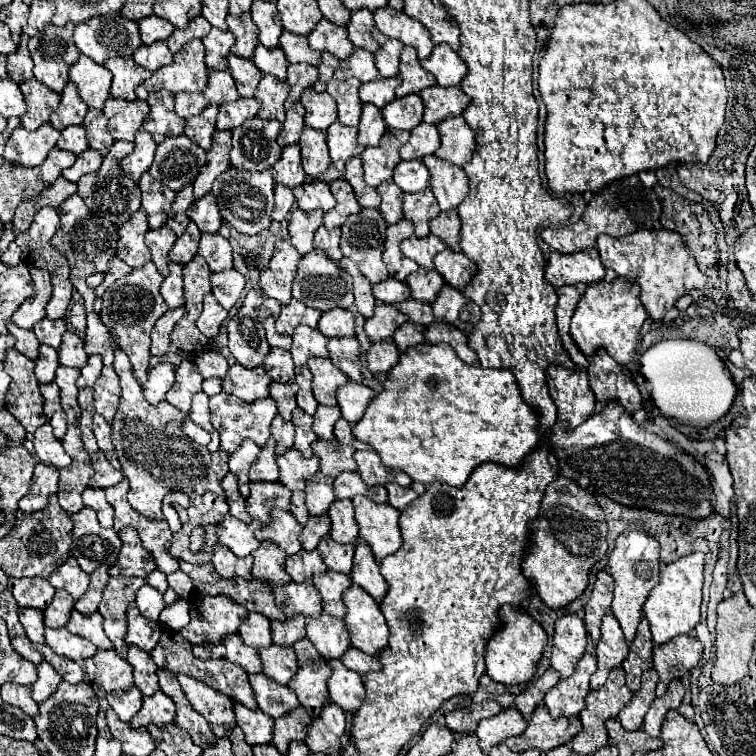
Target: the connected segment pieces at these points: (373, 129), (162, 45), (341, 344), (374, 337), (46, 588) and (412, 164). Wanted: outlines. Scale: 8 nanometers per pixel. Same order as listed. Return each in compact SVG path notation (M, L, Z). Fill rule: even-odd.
M364 104L358 124L358 142L362 146L378 146L384 132L386 132L386 122L382 112L374 108L374 104Z
M158 42L158 44L150 44L150 46L140 46L134 52L134 60L138 64L142 64L144 68L150 70L158 70L162 66L168 66L174 62L174 54L170 52L166 42Z
M356 336L330 338L330 340L328 340L328 356L330 356L330 360L332 360L352 382L362 382L358 352L360 352L360 342L356 340Z
M376 302L374 316L366 320L364 330L370 342L378 342L382 338L390 338L400 324L404 324L408 316L404 316L396 306L386 302Z
M42 577L9 578L8 588L14 594L18 606L34 606L44 610L50 606L50 600L54 598L52 584Z
M402 160L394 168L394 182L402 188L402 192L414 194L430 188L430 174L422 160Z

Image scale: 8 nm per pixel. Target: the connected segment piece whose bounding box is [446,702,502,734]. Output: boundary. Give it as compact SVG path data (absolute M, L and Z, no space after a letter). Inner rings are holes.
M486 702L486 704L456 710L456 712L448 712L446 714L446 728L456 734L474 734L480 720L484 720L488 716L496 716L500 710L502 708L498 704Z

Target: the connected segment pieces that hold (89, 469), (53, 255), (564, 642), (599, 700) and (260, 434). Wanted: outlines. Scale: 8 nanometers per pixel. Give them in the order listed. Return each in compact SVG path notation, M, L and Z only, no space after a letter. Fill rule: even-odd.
M68 426L68 432L66 432L62 444L64 444L64 450L72 458L72 466L60 470L58 502L68 514L74 514L84 508L82 492L90 486L90 480L94 476L94 466L80 440L78 426Z
M42 208L34 216L34 222L30 224L30 228L16 236L16 244L22 248L26 262L30 262L30 264L34 264L38 268L46 268L50 272L50 276L52 276L54 292L52 292L52 298L50 298L50 302L46 306L46 316L50 320L58 320L58 318L66 316L66 310L68 310L68 304L70 304L70 296L72 296L72 290L74 290L74 286L70 284L70 278L68 278L70 268L66 264L66 258L60 252L54 252L54 248L50 246L50 240L54 236L54 232L58 230L58 224L60 224L60 220L58 220L56 210L54 208Z
M566 614L554 624L554 650L550 666L560 678L570 678L576 670L578 660L584 656L588 634L584 622L576 614Z
M622 668L610 672L604 688L592 690L586 696L586 708L580 712L582 730L572 740L572 750L578 754L592 754L608 744L606 720L618 718L618 712L630 702L632 692L626 688Z
M220 392L210 398L210 420L212 420L212 426L220 434L220 450L226 454L236 452L236 448L244 440L254 440L262 448L270 438L270 422L274 420L276 414L278 414L276 404L270 398L256 400L256 402L244 402L226 392Z

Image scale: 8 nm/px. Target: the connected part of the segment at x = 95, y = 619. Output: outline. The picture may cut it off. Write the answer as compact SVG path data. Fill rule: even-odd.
M74 610L72 616L70 616L70 622L66 624L66 628L68 628L72 634L76 634L76 636L88 638L88 640L90 640L96 648L100 648L100 650L112 650L112 648L114 648L114 644L110 642L110 638L104 634L102 614L100 614L100 612L82 616L78 610Z

